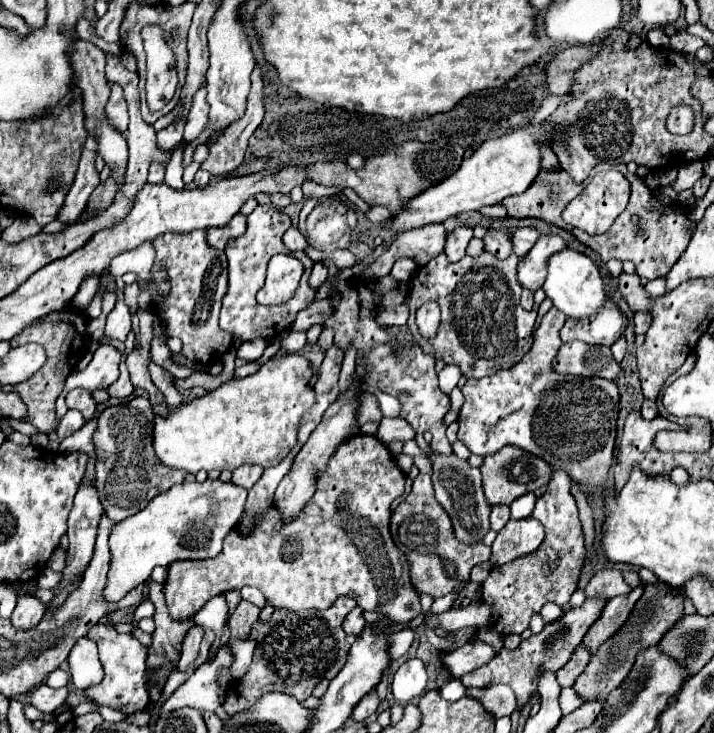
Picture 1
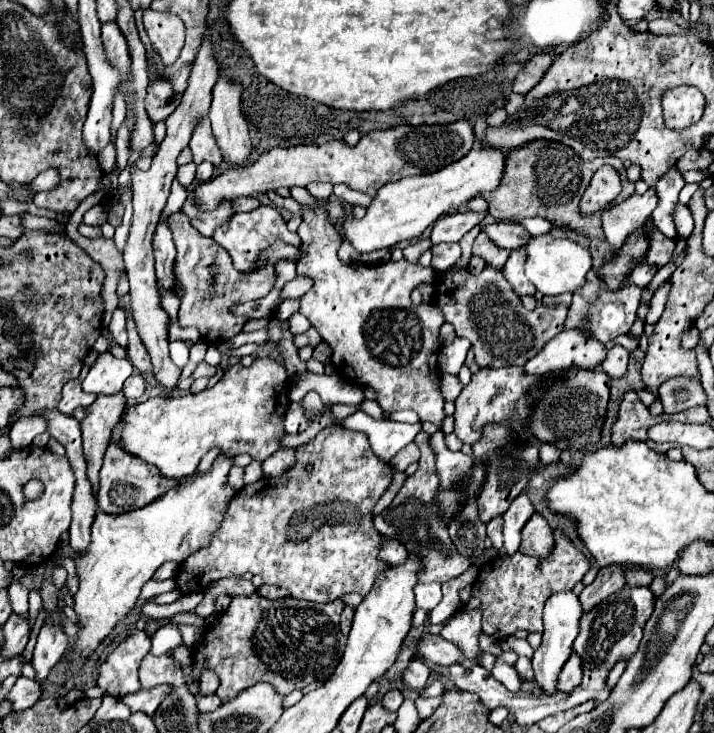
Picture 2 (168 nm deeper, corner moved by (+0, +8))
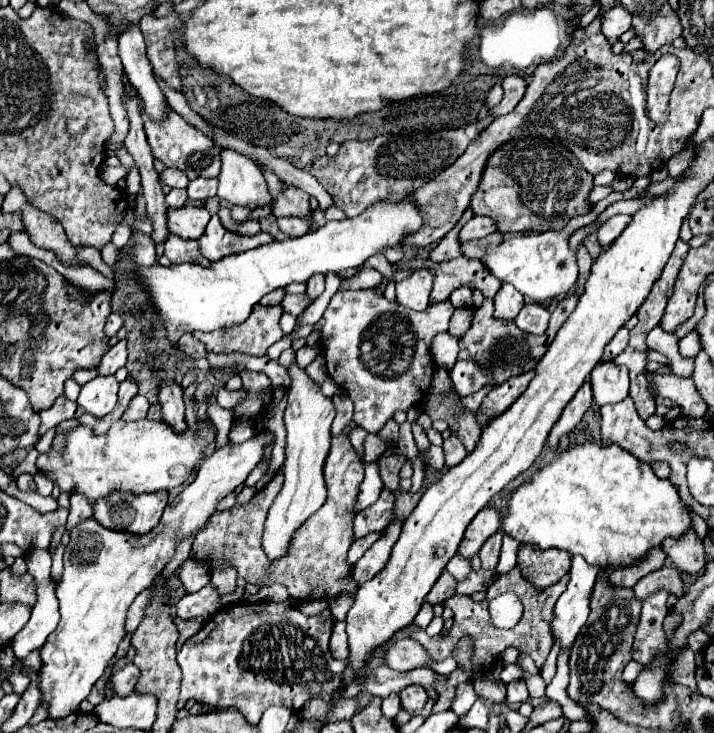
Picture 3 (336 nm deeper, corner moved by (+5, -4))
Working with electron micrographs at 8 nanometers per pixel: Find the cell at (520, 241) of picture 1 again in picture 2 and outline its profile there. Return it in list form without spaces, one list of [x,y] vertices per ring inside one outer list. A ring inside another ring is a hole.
[[[495,222],[483,228],[487,232],[487,236],[501,248],[505,250],[513,250],[525,244],[525,240],[529,240],[529,232],[519,226],[519,224],[511,224],[511,222]]]

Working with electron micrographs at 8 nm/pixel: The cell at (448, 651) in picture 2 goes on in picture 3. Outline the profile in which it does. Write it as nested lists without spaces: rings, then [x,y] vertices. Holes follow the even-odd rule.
[[[412,638],[396,640],[384,652],[384,664],[400,672],[412,670],[412,668],[424,668],[424,666],[430,666],[430,662],[432,660],[424,652],[424,648]]]

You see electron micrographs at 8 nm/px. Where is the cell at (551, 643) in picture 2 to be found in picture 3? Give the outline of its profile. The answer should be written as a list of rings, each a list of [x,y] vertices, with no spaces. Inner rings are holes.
[[[572,556],[570,582],[566,592],[556,602],[552,620],[552,634],[560,640],[562,648],[572,646],[580,632],[580,626],[586,622],[590,614],[588,604],[594,590],[596,574],[598,568],[594,564],[586,564],[582,556]]]

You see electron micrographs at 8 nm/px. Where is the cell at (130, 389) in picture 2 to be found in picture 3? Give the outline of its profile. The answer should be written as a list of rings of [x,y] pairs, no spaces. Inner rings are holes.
[[[138,394],[138,396],[134,396],[134,398],[130,400],[130,404],[128,404],[128,408],[126,408],[126,412],[124,412],[122,418],[124,418],[126,422],[128,422],[128,420],[142,420],[142,418],[146,418],[148,408],[150,408],[148,400]]]

